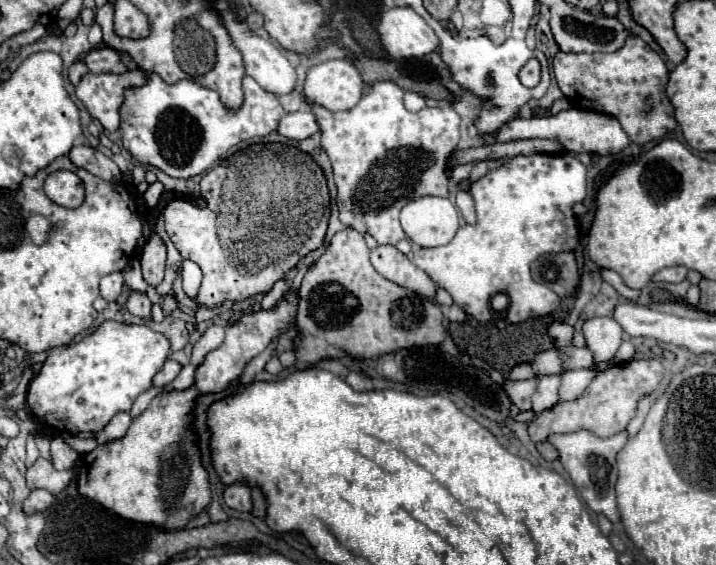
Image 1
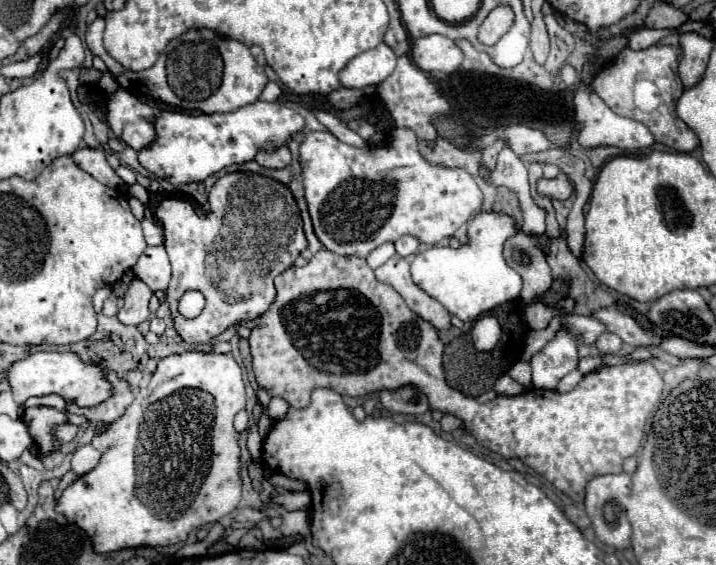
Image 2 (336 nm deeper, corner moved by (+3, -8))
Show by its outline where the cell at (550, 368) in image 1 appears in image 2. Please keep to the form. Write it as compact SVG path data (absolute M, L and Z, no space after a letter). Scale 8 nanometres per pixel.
M517 362L517 364L513 364L513 366L507 370L507 374L509 374L513 380L517 380L519 384L531 388L531 366L529 366L527 362Z

